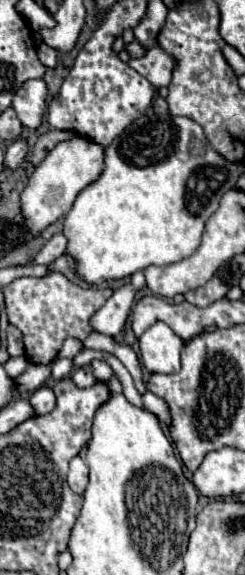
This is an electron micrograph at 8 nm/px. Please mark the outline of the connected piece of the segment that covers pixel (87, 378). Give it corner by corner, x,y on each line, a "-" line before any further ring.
75,369
73,375
71,375
71,379
73,379
73,383
75,383
77,387
81,387
81,389
91,387
91,385
95,385
95,383
101,383
101,381
99,381
91,371
87,371
87,369

